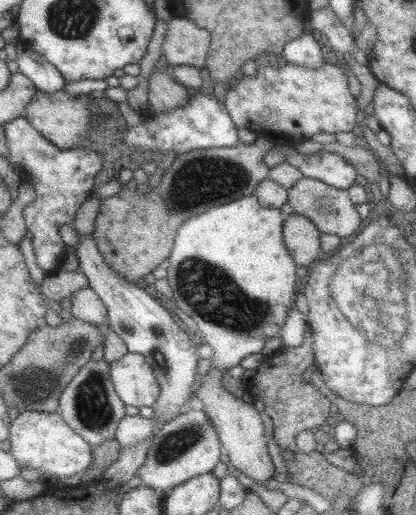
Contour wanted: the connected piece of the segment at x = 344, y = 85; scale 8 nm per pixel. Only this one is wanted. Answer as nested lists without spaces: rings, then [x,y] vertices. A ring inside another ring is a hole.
[[[287,63],[281,68],[260,67],[254,77],[241,74],[226,95],[225,108],[237,128],[250,129],[258,137],[266,137],[276,145],[287,147],[311,139],[314,134],[321,132],[350,132],[357,125],[357,100],[350,93],[347,76],[340,68],[327,63],[318,69]]]

